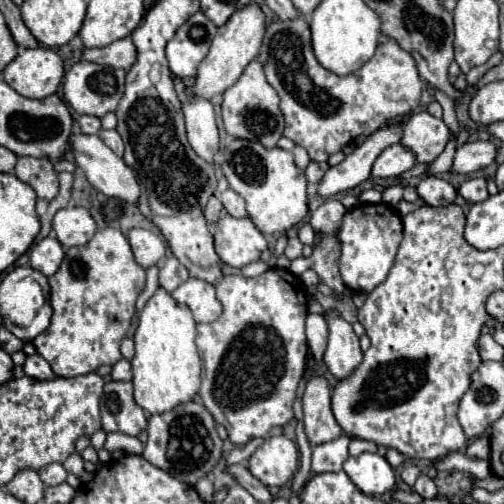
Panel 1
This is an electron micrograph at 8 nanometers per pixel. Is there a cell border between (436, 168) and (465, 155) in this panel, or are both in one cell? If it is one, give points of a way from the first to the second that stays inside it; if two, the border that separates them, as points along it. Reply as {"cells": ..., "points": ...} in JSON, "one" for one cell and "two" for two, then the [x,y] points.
{"cells":"two","points":[[452,175],[452,164],[457,148]]}

